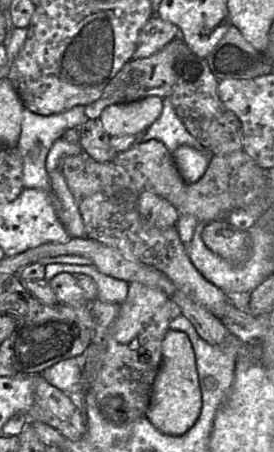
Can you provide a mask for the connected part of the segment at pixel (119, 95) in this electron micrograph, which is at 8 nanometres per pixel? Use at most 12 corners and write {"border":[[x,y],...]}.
{"border":[[180,37],[133,59],[84,107],[98,120],[110,105],[170,97]]}

